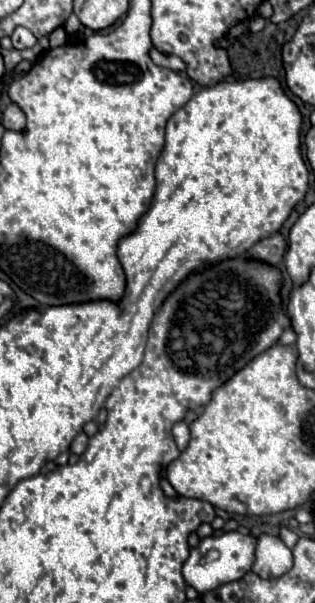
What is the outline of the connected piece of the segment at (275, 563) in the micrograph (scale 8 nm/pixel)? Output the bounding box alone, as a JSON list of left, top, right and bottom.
[253,534,293,578]

